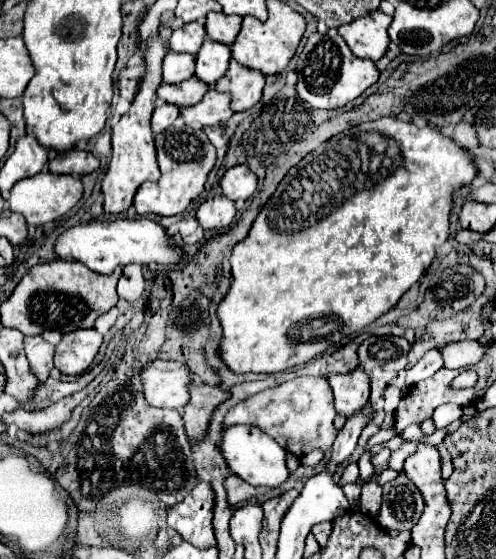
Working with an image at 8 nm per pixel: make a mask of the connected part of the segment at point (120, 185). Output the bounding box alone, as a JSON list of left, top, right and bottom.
[102,35,170,213]

